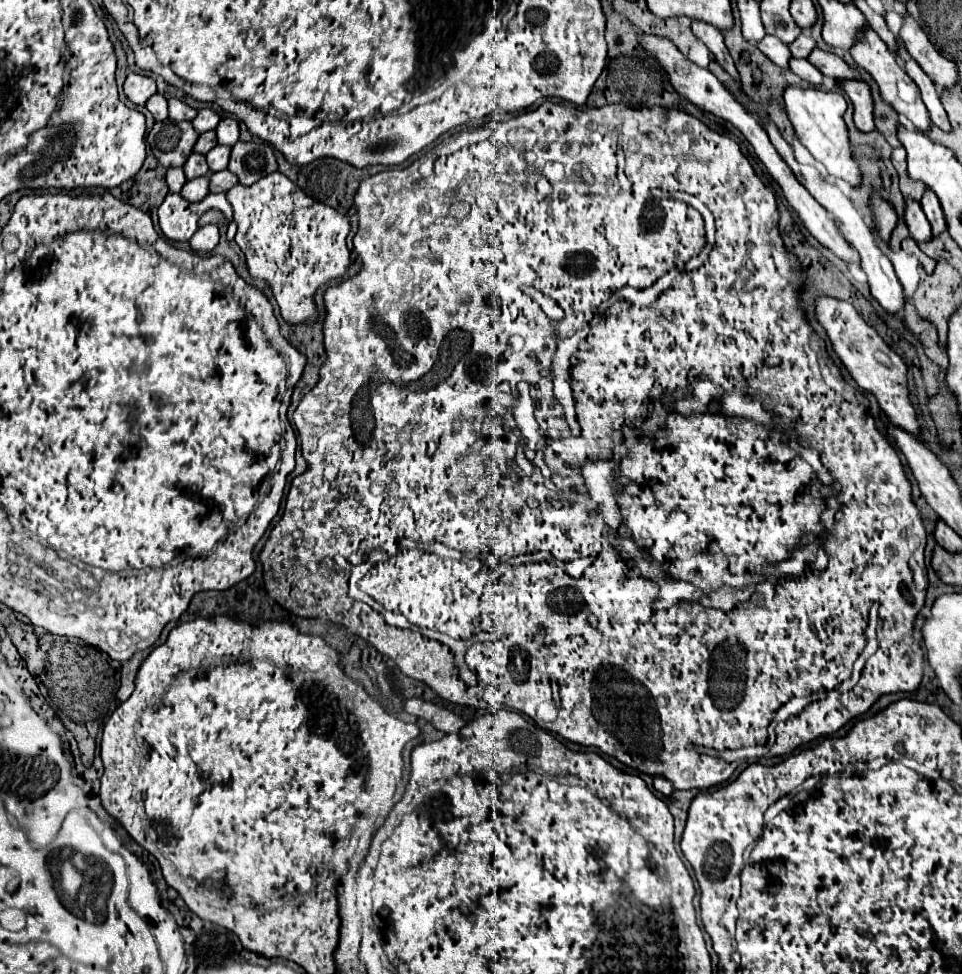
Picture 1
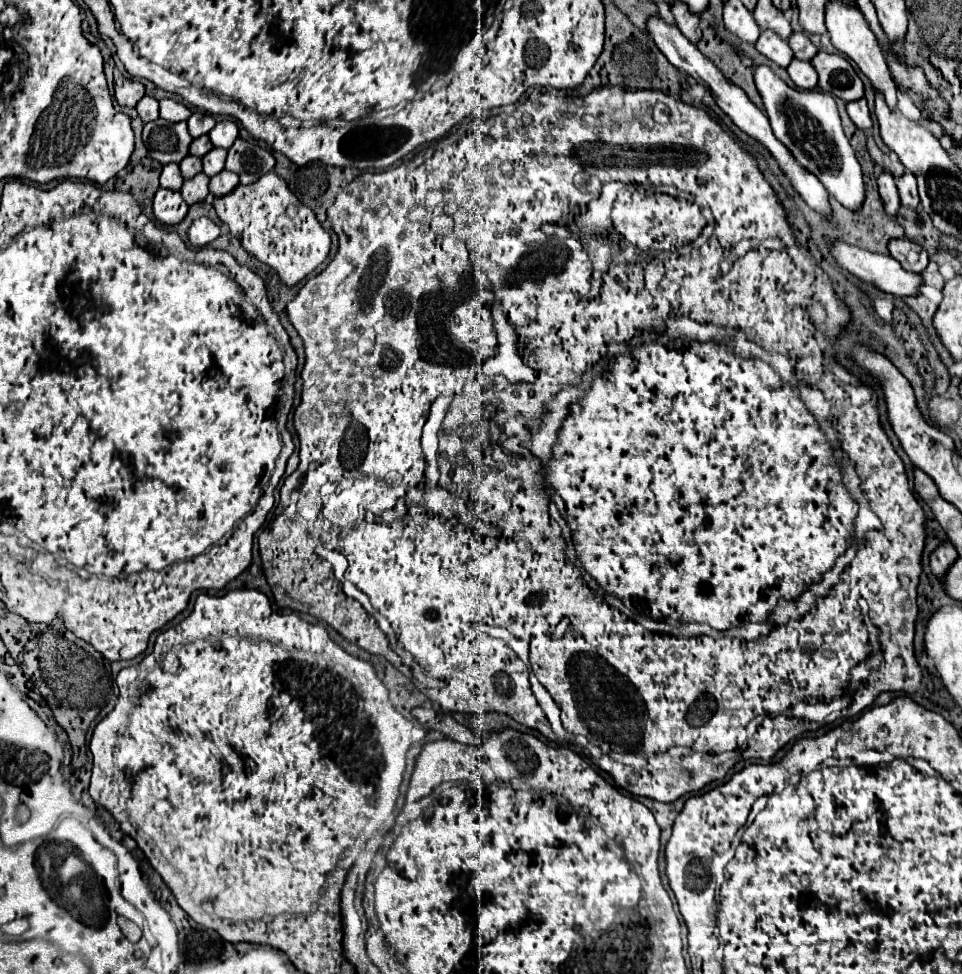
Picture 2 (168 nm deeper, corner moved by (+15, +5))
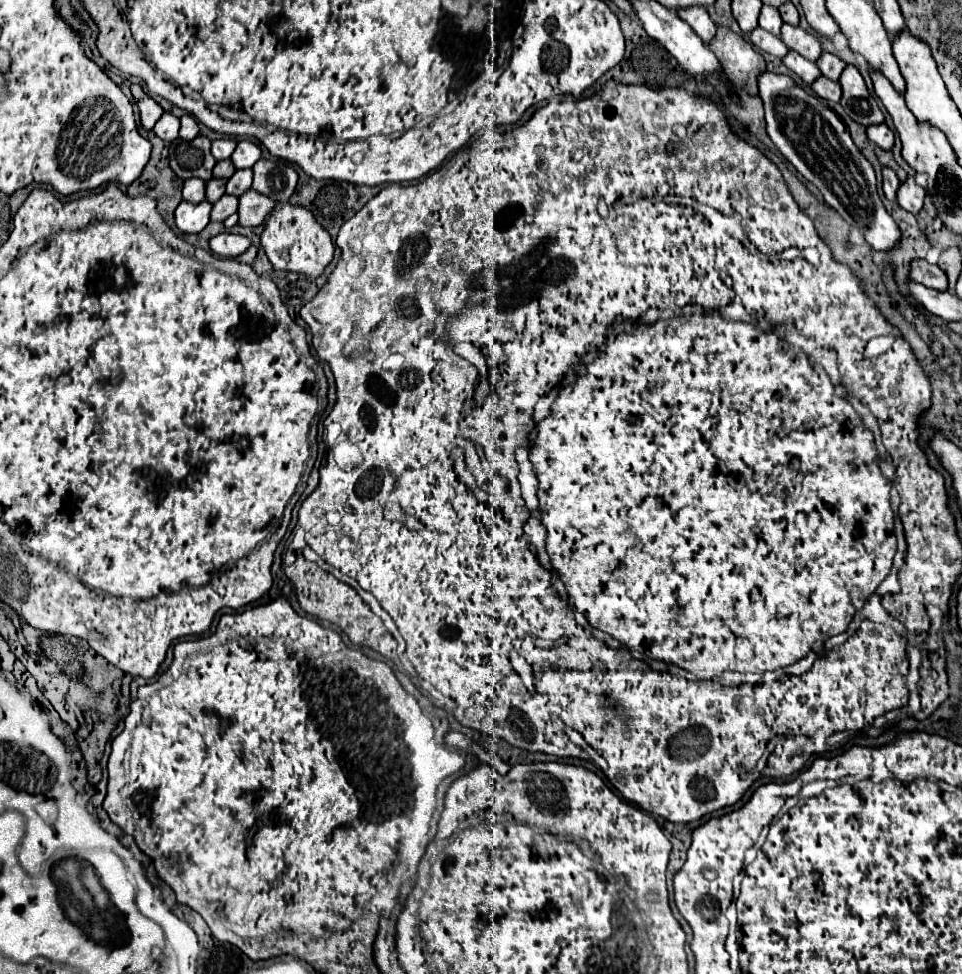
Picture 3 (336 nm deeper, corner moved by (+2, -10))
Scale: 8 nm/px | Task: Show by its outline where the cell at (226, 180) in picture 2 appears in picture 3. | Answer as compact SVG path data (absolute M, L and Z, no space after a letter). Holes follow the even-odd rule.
M249 189L245 195L239 197L239 225L245 225L245 227L263 225L265 219L275 209L275 205L277 203L267 195L261 195Z

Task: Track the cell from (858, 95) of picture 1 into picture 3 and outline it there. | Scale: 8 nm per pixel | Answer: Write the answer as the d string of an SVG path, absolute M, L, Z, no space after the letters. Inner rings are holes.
M883 123L883 125L867 127L867 135L869 135L869 139L871 139L877 147L881 147L881 149L885 149L885 151L891 151L891 147L893 147L893 143L895 143L893 131L891 131L885 123Z

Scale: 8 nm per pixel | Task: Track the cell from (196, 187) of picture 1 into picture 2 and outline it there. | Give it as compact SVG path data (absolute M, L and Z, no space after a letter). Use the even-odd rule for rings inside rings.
M202 172L196 174L194 178L190 180L184 180L182 188L180 188L180 194L182 198L186 200L186 204L196 204L196 202L202 202L206 196L208 196L208 176L204 176Z

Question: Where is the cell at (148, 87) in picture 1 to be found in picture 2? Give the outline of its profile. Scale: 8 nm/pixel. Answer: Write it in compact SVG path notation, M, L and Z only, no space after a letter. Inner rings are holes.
M114 70L114 96L120 106L136 106L136 102L144 96L144 84L138 80L128 80Z

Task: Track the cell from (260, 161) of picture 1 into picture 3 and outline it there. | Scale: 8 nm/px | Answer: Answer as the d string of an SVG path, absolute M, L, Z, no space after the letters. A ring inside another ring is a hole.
M259 159L253 173L253 189L277 203L287 203L297 187L297 171L281 159Z

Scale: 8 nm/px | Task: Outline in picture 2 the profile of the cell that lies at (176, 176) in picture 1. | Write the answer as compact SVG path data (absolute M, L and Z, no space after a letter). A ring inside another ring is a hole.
M166 164L162 168L162 174L160 174L160 186L162 188L168 188L168 190L180 190L184 178L180 176L180 168L178 164Z

